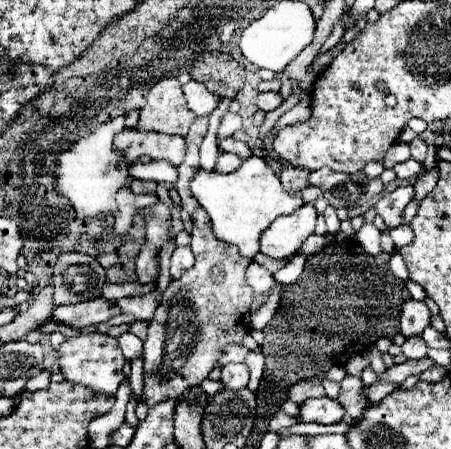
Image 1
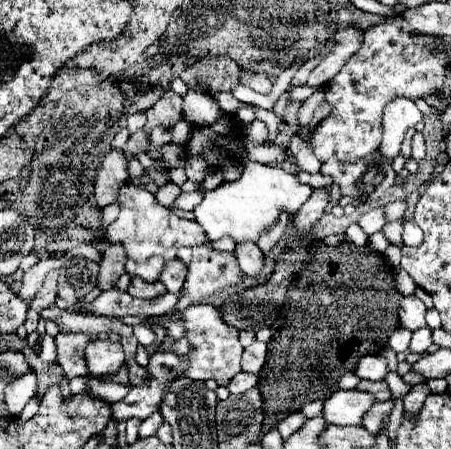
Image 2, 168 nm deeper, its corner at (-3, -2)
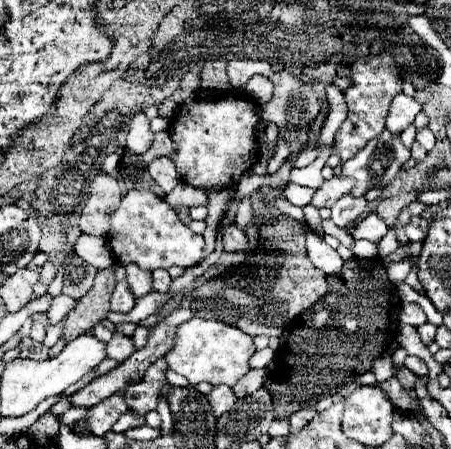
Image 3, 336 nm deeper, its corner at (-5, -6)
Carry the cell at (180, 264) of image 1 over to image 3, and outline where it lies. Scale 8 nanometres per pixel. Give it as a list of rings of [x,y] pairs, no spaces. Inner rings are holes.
[[[154,270],[152,272],[152,290],[154,292],[168,292],[170,282],[172,282],[172,278],[166,270]]]

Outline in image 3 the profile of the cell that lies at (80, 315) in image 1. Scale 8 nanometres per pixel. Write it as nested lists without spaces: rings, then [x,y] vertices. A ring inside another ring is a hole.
[[[116,282],[114,294],[112,294],[112,304],[110,310],[112,312],[130,312],[134,308],[134,294],[128,286],[128,282]]]

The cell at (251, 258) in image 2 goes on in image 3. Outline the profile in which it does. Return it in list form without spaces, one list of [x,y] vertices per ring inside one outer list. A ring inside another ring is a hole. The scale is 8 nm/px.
[[[228,224],[222,228],[222,242],[226,252],[240,252],[246,246],[246,236],[242,230],[238,230],[234,224]]]

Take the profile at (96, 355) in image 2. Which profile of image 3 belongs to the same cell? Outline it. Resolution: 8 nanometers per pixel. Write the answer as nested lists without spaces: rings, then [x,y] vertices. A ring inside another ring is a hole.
[[[114,334],[112,340],[108,342],[108,358],[114,358],[118,362],[124,362],[132,352],[134,352],[134,340],[132,336],[124,336],[124,334]]]

